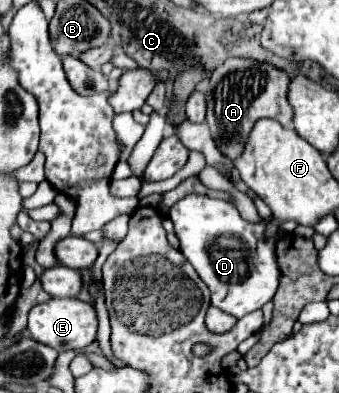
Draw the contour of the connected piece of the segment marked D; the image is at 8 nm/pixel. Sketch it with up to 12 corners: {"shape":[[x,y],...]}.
{"shape":[[188,194],[170,208],[180,252],[234,318],[274,298],[266,220]]}

